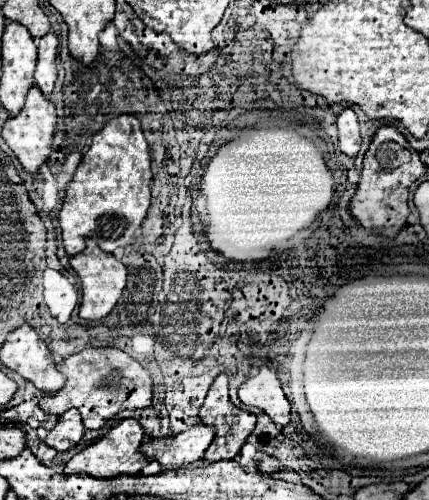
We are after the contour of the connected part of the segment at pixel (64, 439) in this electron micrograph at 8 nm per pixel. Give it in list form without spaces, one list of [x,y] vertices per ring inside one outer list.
[[[68,409],[64,415],[60,415],[54,429],[50,429],[50,431],[36,429],[36,431],[38,431],[38,439],[42,443],[46,443],[48,447],[54,447],[56,451],[66,451],[66,449],[74,447],[76,443],[80,443],[82,435],[84,435],[84,425],[80,419],[80,411]]]

